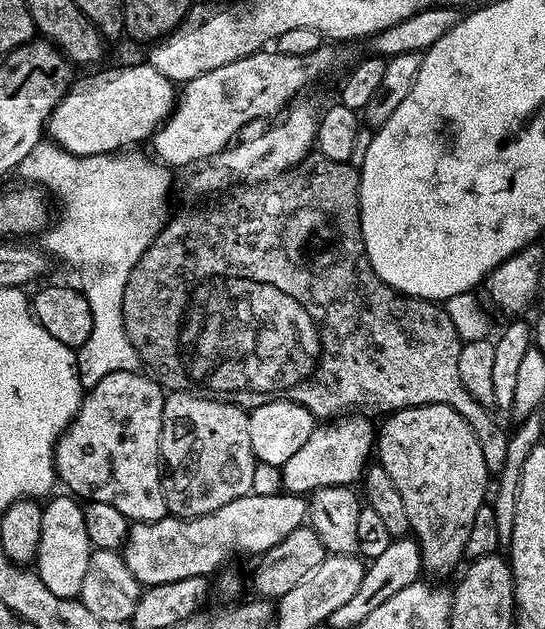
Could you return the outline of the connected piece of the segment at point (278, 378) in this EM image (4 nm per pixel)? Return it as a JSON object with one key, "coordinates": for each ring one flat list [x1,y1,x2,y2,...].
{"coordinates":[[311,154,295,168,273,176,271,180,243,187,238,190,242,192,236,193,231,200,226,200,215,208,198,208,195,212,180,213,175,220,167,219,162,233,150,243,148,250,144,250,144,254,136,262,124,291,124,330,137,353,137,359,146,363,151,368,147,369,154,379,170,392,198,389,210,394,238,392,232,396,232,400,239,406,247,403,242,392,247,392,250,396,262,396,258,398,266,400,291,400,304,406,322,422,353,413,355,410,366,414,389,414,399,412,402,408,415,408,425,404,452,406,452,410,456,410,456,414,460,414,460,418,464,418,468,426,472,426,472,434,476,434,476,442,480,442,480,450,484,453,487,470,497,474,506,465,506,451,510,442,507,429,502,429,501,422,493,416,495,413,487,405,476,402,476,398,472,398,472,394,464,390,464,382,460,382,460,350,464,342,456,334,456,326,452,326,452,318,448,318,445,307,432,300,420,300,417,296,406,296,403,292,397,292,384,283,370,265,362,241,362,210,358,206,359,183,360,172,353,163,336,162,320,154]]}

